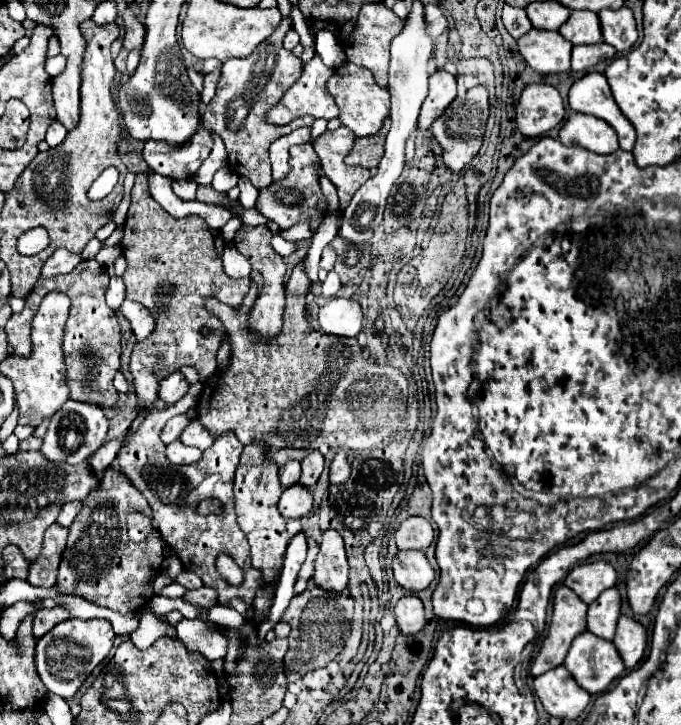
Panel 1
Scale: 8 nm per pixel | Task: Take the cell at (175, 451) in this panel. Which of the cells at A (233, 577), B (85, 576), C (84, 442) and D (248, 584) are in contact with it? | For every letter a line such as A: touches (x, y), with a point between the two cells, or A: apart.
A: apart
B: apart
C: apart
D: touches (181, 464)

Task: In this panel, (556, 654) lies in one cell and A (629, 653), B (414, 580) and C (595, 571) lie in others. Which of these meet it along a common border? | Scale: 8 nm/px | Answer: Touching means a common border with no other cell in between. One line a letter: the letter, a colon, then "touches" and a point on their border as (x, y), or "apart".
A: apart
B: apart
C: touches (574, 592)

